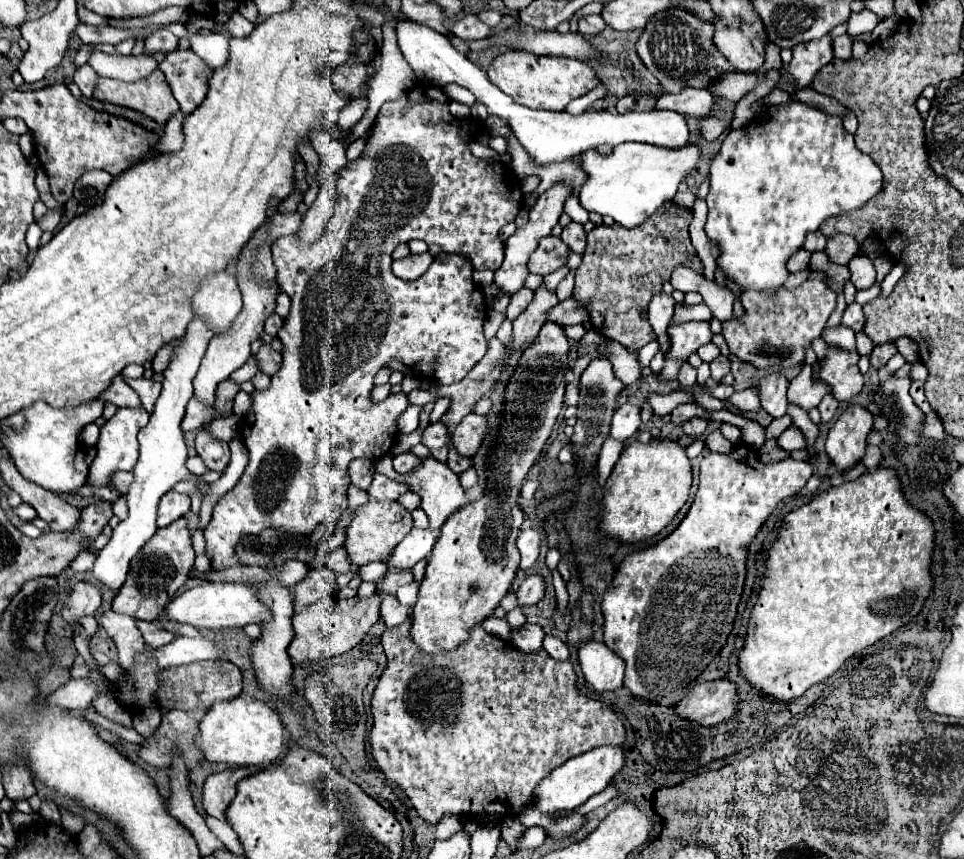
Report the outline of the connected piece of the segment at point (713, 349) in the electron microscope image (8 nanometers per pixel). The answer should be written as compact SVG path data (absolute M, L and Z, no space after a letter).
M709 342L701 346L697 350L697 354L699 357L705 362L712 362L720 354L720 350L718 350L718 346L714 346L714 343Z

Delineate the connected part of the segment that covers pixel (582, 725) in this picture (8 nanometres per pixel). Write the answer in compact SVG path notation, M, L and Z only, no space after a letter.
M410 620L402 622L396 628L388 628L382 634L382 648L386 652L388 666L382 672L378 686L374 690L374 696L372 696L372 708L370 710L372 710L374 726L370 730L370 746L372 746L372 758L374 758L376 766L380 768L380 772L384 774L384 778L402 788L402 792L408 796L414 810L418 812L418 816L424 822L436 826L446 814L454 814L454 816L460 816L466 820L478 820L478 822L496 822L496 820L502 822L510 816L520 816L520 812L526 810L528 804L532 804L534 788L540 784L540 780L544 780L552 770L562 766L566 760L570 760L572 756L584 754L596 746L604 746L604 744L620 746L620 744L624 744L626 730L624 730L622 720L618 718L618 714L608 704L604 704L600 700L592 700L578 690L576 674L574 674L570 662L558 662L546 650L518 652L518 648L514 648L510 642L484 632L482 626L472 628L470 638L454 652L426 654L414 646L408 630L410 630Z

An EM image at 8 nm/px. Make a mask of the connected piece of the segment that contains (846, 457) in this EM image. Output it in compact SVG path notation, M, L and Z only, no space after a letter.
M848 406L834 422L826 440L826 454L840 472L852 468L868 446L868 434L874 428L874 414L864 406Z

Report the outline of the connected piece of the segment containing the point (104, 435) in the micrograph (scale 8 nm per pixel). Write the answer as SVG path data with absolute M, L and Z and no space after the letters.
M120 408L102 428L100 428L100 440L96 444L96 458L90 466L88 484L94 488L110 486L112 474L118 470L134 470L134 464L138 462L138 430L146 426L150 414L142 408Z

